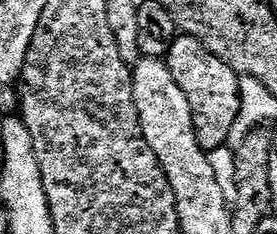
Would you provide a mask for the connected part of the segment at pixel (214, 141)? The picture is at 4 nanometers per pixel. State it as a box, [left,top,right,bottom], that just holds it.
[166,35,241,153]

